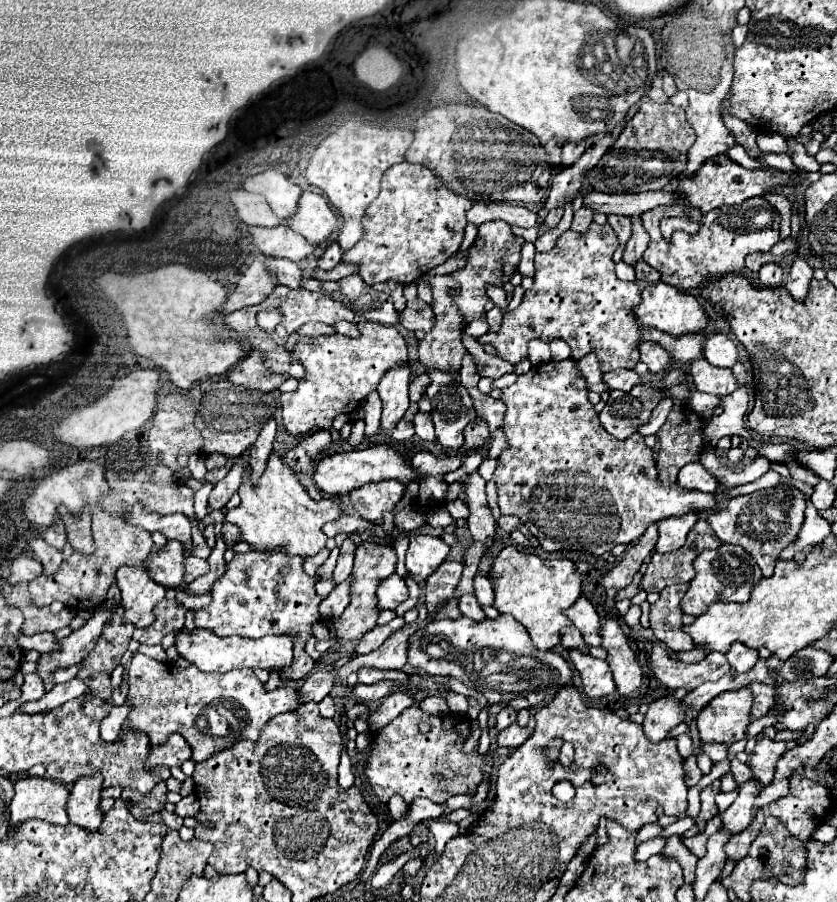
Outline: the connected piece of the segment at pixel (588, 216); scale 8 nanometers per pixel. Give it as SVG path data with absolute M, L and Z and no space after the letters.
M583 206L583 208L579 208L577 212L575 212L575 216L573 216L573 224L571 224L571 230L573 232L585 232L587 228L589 228L589 224L593 222L593 210L589 210L587 206Z

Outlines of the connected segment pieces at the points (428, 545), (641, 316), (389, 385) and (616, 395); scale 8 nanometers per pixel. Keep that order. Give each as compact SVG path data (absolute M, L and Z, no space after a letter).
M417 536L409 538L409 548L405 556L405 568L415 582L425 582L447 558L449 546L437 536Z
M663 282L645 286L645 290L641 292L641 304L635 306L633 314L641 326L655 328L655 330L667 332L671 336L681 336L685 332L697 332L697 330L705 328L705 324L707 324L707 314L695 296L685 294L683 290L663 284Z
M395 366L387 370L383 376L377 392L383 400L383 414L381 414L381 430L391 430L403 418L405 410L409 408L409 366Z
M637 384L629 392L613 390L609 400L599 414L601 426L619 440L627 440L635 428L649 420L651 410L657 406L657 400L651 398L651 386Z

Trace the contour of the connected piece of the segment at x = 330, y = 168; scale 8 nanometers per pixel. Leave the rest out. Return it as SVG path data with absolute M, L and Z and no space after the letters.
M349 120L333 134L329 134L321 144L315 148L305 178L311 186L321 188L321 192L331 200L335 210L341 216L341 230L339 230L339 246L341 250L349 250L363 234L361 218L367 206L379 196L379 184L385 170L393 164L403 162L403 154L413 142L411 130L387 130L379 126L371 126L359 120Z

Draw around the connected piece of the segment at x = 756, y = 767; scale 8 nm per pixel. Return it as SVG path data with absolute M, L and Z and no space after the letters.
M769 738L757 740L757 744L755 744L755 748L747 760L747 766L753 772L753 778L763 786L771 784L777 760L781 758L783 752L791 750L793 746L795 746L795 742L775 742Z

